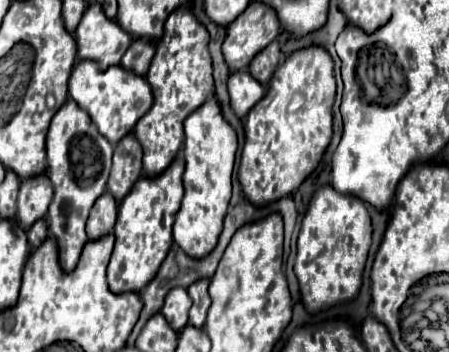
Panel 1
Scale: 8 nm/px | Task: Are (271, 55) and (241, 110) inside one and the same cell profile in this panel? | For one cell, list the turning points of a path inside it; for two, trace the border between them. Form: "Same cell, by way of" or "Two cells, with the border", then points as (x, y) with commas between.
Two cells, with the border (248, 69), (248, 72), (250, 72), (250, 74), (252, 74), (252, 76), (256, 78), (258, 82), (260, 82), (260, 84), (266, 86)

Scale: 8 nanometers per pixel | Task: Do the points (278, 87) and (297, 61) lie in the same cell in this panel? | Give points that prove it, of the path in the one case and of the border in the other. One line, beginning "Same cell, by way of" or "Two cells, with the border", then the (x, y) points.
Same cell, by way of (279, 87)

